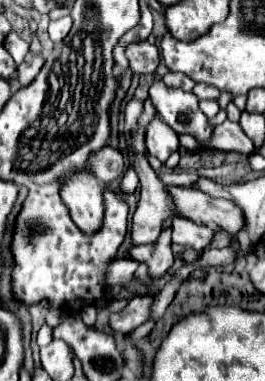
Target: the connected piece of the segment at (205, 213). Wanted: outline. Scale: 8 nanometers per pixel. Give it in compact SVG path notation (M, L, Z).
M167 186L167 190L171 192L177 210L185 218L197 224L203 222L205 226L221 226L233 236L245 230L243 210L231 200L217 200L195 188L183 188L183 186Z

